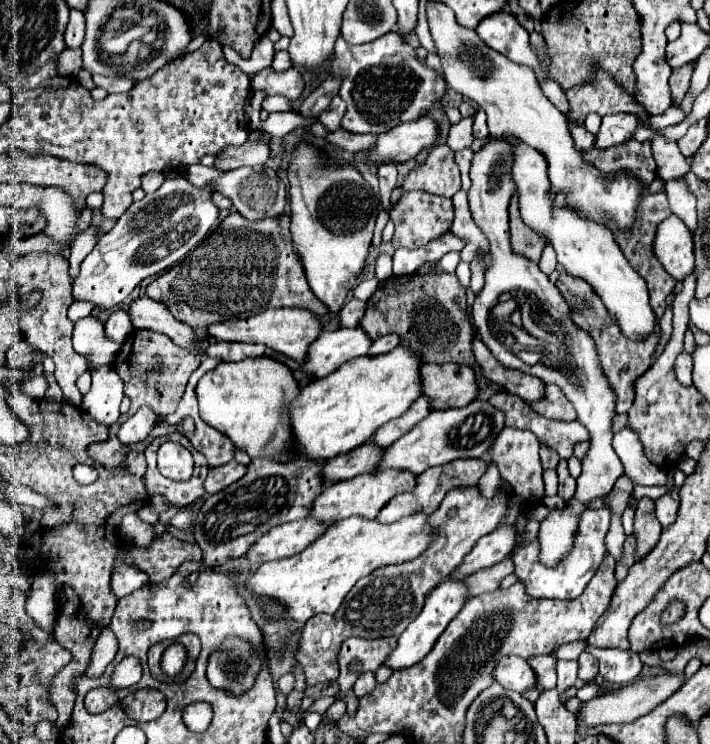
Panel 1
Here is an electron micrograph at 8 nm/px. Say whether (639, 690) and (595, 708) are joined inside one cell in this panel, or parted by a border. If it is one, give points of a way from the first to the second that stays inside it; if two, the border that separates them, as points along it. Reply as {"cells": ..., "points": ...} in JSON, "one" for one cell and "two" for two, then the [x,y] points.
{"cells":"one","points":[[619,702]]}

